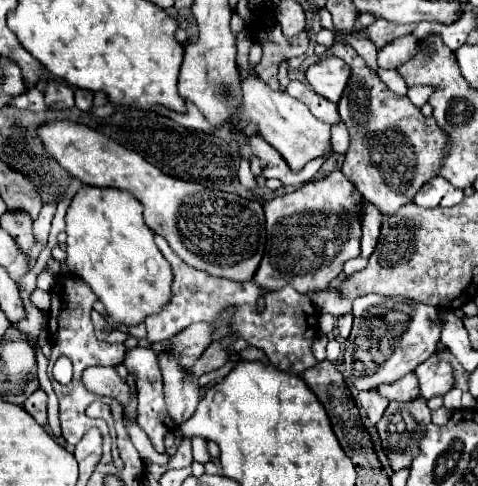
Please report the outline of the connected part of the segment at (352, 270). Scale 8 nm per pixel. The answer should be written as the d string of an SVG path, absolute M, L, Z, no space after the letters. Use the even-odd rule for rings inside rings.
M355 258L355 260L349 260L347 264L345 264L345 268L343 268L343 272L345 272L345 276L353 276L353 274L357 274L357 272L361 272L363 268L367 266L367 260L365 258Z

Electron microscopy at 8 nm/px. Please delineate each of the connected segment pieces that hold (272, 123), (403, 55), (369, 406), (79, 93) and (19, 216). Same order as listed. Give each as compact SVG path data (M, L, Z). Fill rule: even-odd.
M253 76L241 82L241 90L243 108L239 116L245 122L255 122L259 126L263 140L267 140L279 154L283 154L291 170L301 170L309 160L327 154L327 150L331 148L331 126L317 120L303 102L291 98L289 94L271 90L263 80Z
M415 36L397 38L391 44L387 44L383 50L379 50L379 66L397 70L397 66L409 62L413 54L417 54L417 38Z
M365 390L365 392L359 392L359 402L365 410L365 414L369 416L371 422L379 422L379 418L383 416L385 408L387 408L387 400L381 398L381 394L377 390Z
M75 90L75 106L79 108L79 110L91 110L91 106L93 106L93 94L91 92L87 92L87 90Z
M13 210L13 212L5 212L1 216L3 230L7 230L15 238L15 242L19 244L21 250L29 250L35 242L31 224L33 224L33 220L29 218L29 214L25 214L25 210Z

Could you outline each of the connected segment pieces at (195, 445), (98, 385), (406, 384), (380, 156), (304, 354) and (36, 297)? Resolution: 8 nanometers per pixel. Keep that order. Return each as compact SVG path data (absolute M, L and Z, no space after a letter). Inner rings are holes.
M194 437L191 440L192 454L195 462L207 464L211 460L211 456L207 450L207 440L202 437Z
M87 368L83 372L83 384L95 394L115 398L123 406L123 410L131 400L129 384L123 378L119 378L115 368Z
M415 372L405 374L403 378L399 378L399 382L393 384L381 384L379 392L387 398L387 400L399 400L399 402L409 402L413 398L419 396L419 386L417 386L417 376Z
M335 38L329 50L351 68L349 86L345 86L345 94L337 104L339 116L351 136L343 174L371 204L383 212L383 216L389 216L403 204L411 202L419 188L437 176L441 160L447 156L449 138L437 126L435 118L425 118L407 96L395 98L395 92L391 92L379 76L369 70L369 66L365 66L363 58L349 44Z
M155 236L155 242L161 254L173 266L175 280L173 280L173 300L159 314L153 314L145 320L149 342L167 340L175 336L177 332L185 330L185 326L193 322L215 324L221 318L221 312L232 307L233 316L229 316L221 326L217 326L217 330L213 332L213 342L227 338L227 336L243 338L247 344L263 350L269 356L269 362L273 362L277 368L287 370L291 374L301 374L303 370L317 364L311 344L319 332L317 330L319 312L309 300L309 296L299 294L297 290L293 290L293 286L285 286L281 290L269 292L269 290L261 290L255 282L233 282L233 280L209 276L207 272L187 266L179 256L175 256L175 252L165 242L165 238ZM257 298L267 300L267 308L261 314L257 314L257 308L255 308Z
M35 290L31 294L31 302L39 308L39 310L49 310L49 304L51 304L51 296L49 292L43 292L43 290Z

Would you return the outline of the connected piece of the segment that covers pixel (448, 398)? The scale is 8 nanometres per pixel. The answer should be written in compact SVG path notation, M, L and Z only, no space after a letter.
M453 388L449 394L445 394L445 408L449 408L451 412L461 408L461 390Z

